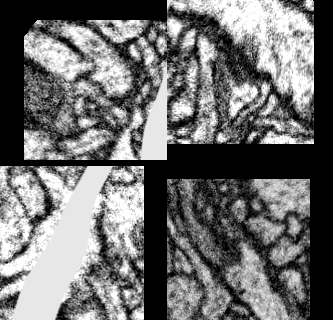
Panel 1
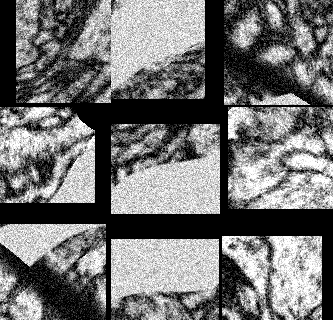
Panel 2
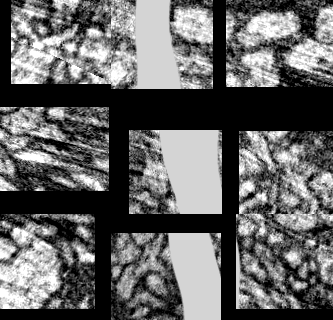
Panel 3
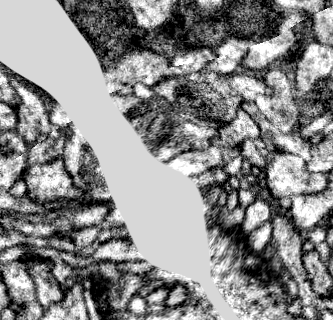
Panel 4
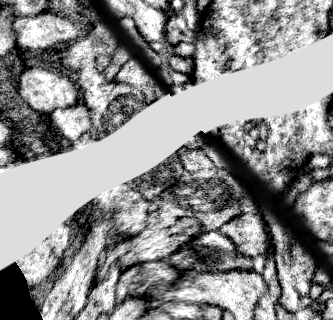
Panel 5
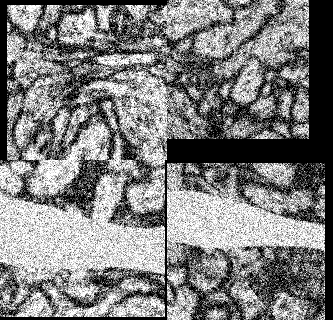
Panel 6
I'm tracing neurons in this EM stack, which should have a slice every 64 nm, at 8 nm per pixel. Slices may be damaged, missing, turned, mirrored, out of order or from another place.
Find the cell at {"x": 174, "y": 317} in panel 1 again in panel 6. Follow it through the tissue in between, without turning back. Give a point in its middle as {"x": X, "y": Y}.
{"x": 82, "y": 32}

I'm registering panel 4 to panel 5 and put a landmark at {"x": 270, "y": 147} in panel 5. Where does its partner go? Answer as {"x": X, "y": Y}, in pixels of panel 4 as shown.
{"x": 132, "y": 315}

